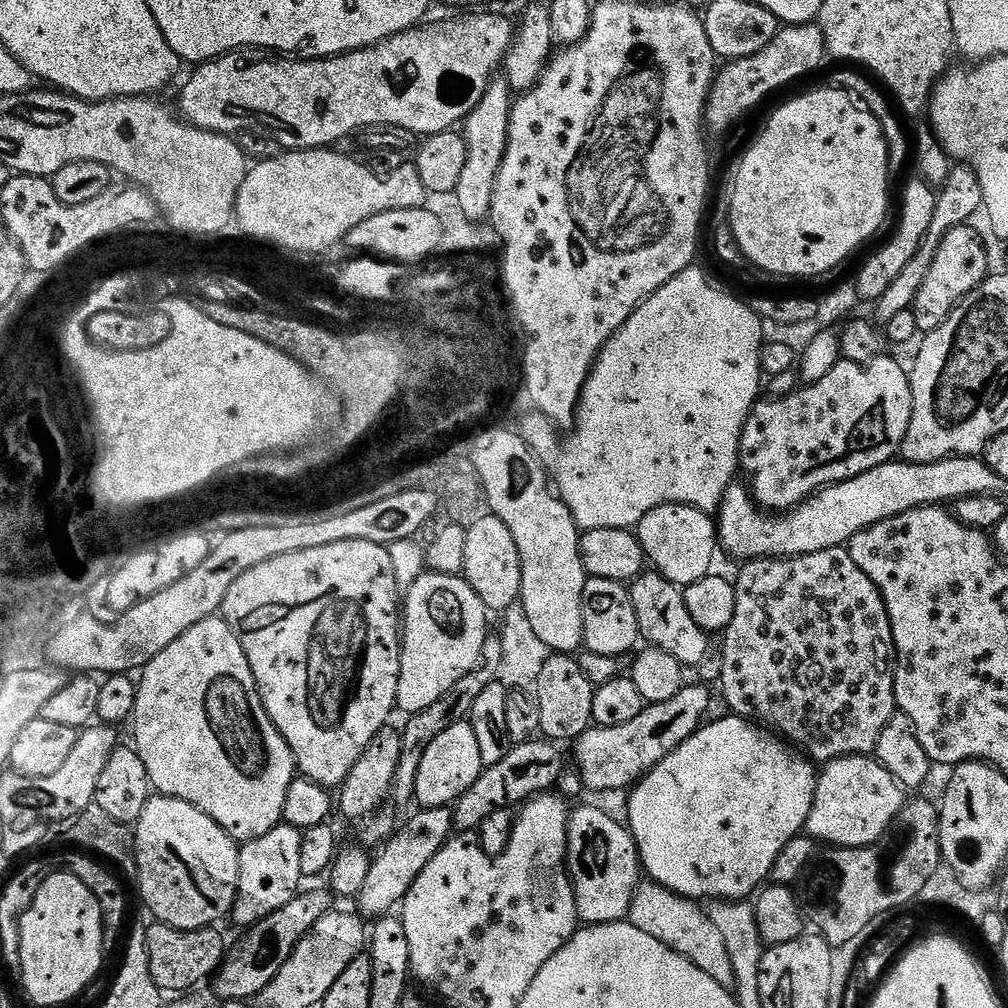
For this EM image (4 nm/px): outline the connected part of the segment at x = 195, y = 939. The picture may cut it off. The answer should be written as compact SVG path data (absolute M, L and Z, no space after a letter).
M152 922L148 924L146 934L146 954L150 958L150 974L160 987L161 993L188 994L204 979L215 977L220 965L226 959L224 952L224 936L219 927L199 928L198 930L182 930L171 928L169 924Z

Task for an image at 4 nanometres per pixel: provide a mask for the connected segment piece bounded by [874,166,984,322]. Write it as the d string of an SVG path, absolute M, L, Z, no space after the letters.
M969 166L953 167L949 176L939 187L934 206L934 218L930 218L930 230L926 230L926 238L922 238L918 246L918 254L914 254L914 258L906 262L906 267L898 274L898 279L886 289L886 294L882 294L880 300L875 301L877 321L886 322L894 318L894 314L902 314L902 310L911 308L914 298L918 298L918 290L921 289L922 282L925 281L930 271L930 266L934 263L934 254L938 254L938 246L942 246L942 238L946 238L950 230L968 224L971 216L976 211L979 213L983 206L982 186L975 170Z

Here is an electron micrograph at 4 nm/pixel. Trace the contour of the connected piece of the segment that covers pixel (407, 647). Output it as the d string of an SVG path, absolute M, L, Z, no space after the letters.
M425 571L406 589L402 600L402 647L400 650L400 677L396 708L404 714L421 712L426 706L434 706L446 690L462 682L482 646L488 641L490 613L482 598L474 594L463 575L451 576Z

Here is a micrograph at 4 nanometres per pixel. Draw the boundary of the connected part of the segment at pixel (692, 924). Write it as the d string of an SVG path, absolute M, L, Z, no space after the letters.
M644 882L632 899L627 921L638 926L638 930L645 934L650 934L650 938L658 938L662 946L670 946L670 950L694 962L702 974L710 974L710 978L724 988L731 989L735 985L734 966L730 966L730 954L726 951L722 933L714 926L714 922L710 922L707 911L697 901L674 894L661 884Z

